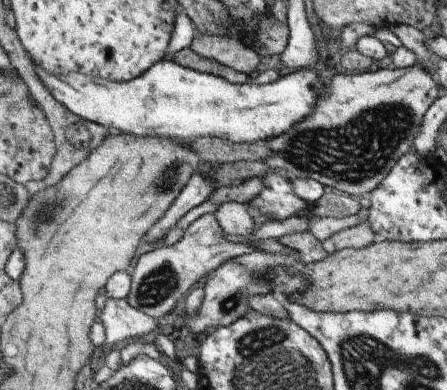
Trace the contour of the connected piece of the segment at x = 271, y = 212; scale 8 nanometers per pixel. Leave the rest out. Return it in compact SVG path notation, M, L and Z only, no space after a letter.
M268 172L262 178L262 184L264 184L262 192L247 203L254 219L259 214L270 216L270 220L278 220L278 222L290 216L310 216L310 204L294 192L288 177L284 178L280 174Z

